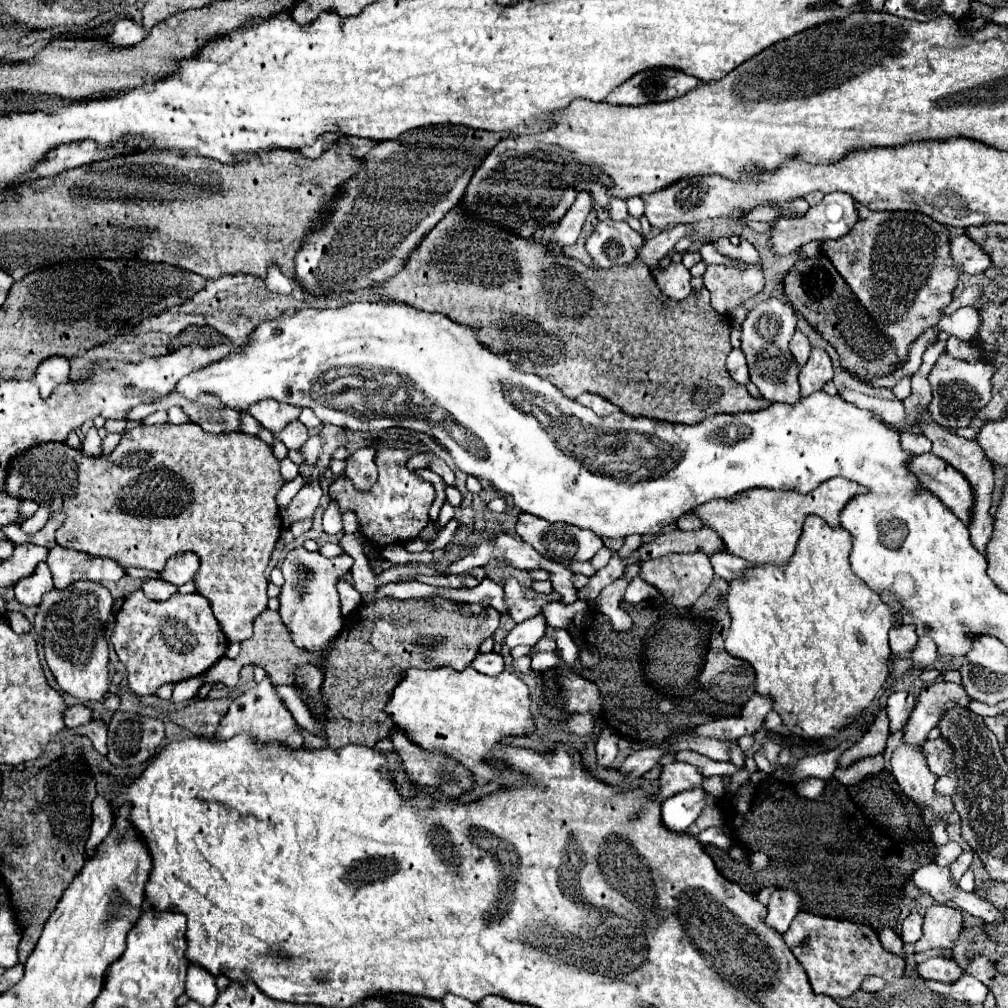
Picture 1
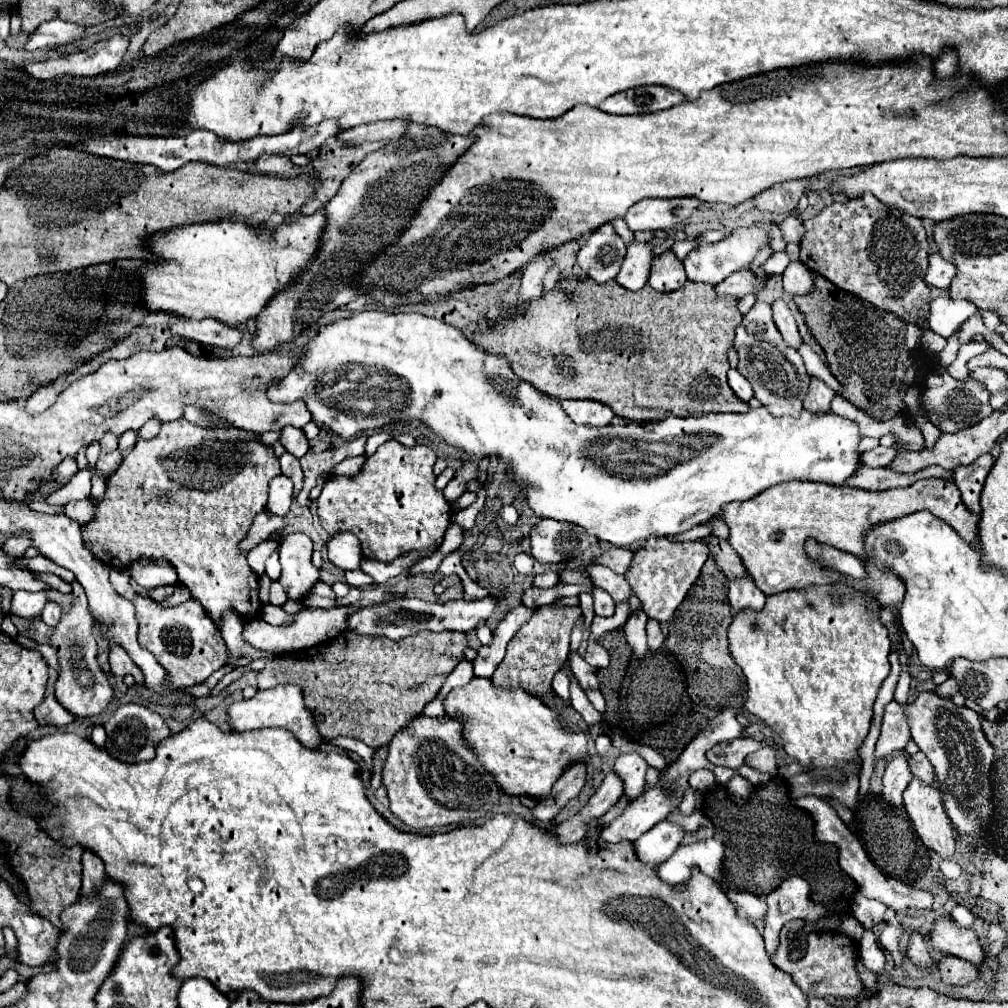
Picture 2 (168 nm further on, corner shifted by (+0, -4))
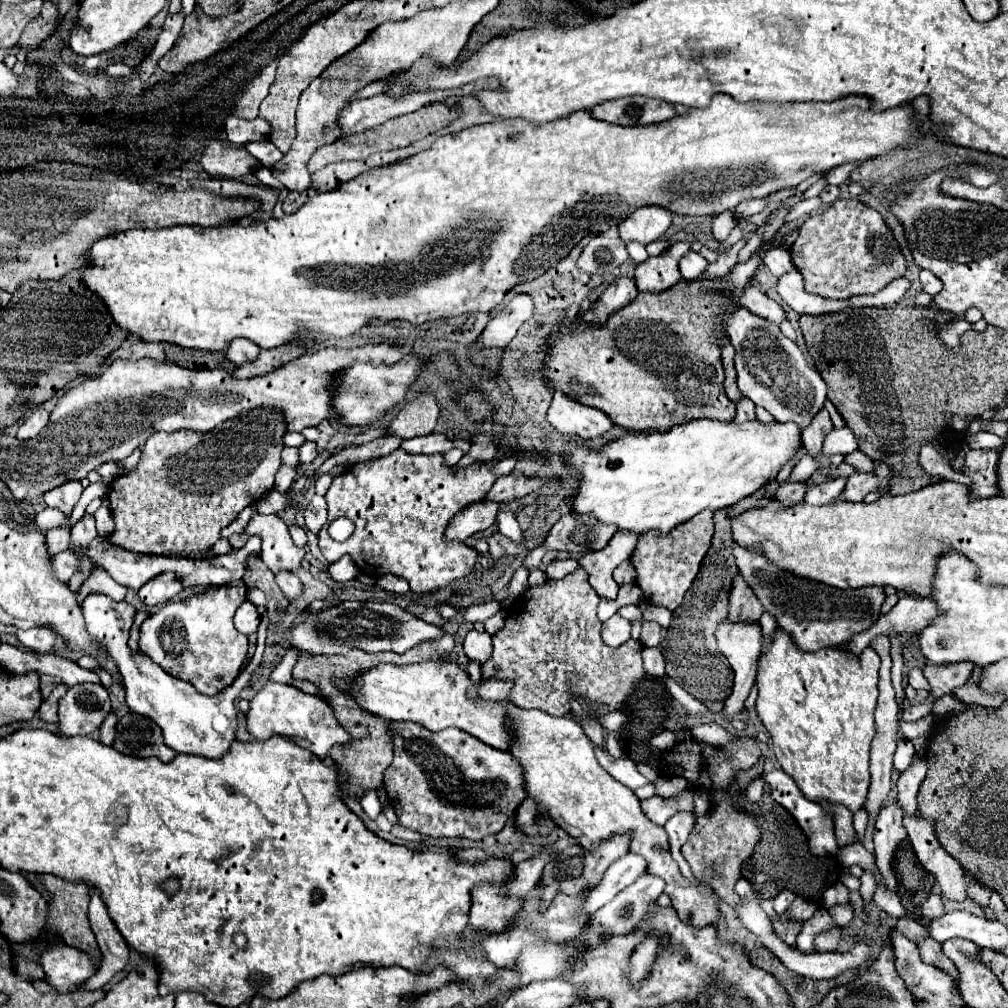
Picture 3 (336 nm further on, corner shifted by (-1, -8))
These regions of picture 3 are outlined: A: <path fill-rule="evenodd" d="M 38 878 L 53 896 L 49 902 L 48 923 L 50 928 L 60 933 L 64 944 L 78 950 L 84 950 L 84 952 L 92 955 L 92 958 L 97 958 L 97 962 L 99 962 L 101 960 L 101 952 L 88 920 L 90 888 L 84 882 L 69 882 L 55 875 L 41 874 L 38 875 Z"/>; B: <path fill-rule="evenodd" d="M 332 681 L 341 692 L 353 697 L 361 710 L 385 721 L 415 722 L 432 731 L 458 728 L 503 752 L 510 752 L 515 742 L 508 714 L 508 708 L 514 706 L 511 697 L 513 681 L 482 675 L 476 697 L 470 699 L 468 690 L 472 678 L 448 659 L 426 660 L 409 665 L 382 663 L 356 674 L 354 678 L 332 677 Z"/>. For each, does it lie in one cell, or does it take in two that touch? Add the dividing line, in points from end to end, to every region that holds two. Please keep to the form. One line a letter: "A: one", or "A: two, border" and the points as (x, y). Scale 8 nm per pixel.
A: one
B: one

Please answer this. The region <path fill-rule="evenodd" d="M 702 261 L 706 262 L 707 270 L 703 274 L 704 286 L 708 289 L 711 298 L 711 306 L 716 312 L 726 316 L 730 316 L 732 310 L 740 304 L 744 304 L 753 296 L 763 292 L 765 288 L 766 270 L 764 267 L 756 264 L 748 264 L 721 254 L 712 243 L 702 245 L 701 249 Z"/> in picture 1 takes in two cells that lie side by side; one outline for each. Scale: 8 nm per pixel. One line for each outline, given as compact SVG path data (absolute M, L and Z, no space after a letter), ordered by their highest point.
M712 243L702 245L700 252L702 261L706 262L707 265L724 265L726 267L737 267L738 269L747 269L749 267L749 264L742 262L742 260L721 254L714 248Z
M754 263L747 269L707 265L703 284L710 293L712 308L719 314L730 316L736 306L763 292L765 275L765 268Z

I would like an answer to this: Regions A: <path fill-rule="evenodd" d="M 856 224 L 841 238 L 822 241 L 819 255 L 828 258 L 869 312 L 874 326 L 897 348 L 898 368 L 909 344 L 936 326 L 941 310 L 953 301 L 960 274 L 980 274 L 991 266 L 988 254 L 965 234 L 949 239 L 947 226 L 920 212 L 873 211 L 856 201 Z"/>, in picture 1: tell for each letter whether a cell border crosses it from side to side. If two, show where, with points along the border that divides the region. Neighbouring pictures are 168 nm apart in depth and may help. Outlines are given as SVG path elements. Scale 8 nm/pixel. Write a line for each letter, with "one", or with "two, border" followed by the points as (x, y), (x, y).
A: two, border (950, 239), (948, 255), (954, 267), (960, 273)

